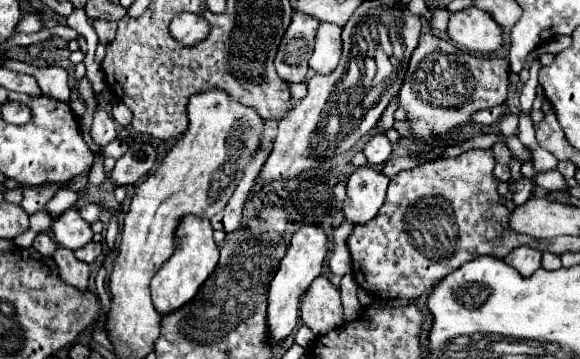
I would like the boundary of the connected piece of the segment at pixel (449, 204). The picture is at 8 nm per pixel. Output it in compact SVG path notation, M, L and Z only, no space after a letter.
M468 150L458 158L446 158L436 162L424 162L412 170L404 170L394 176L388 184L388 196L378 216L370 224L354 226L346 240L352 256L352 272L356 284L364 288L370 296L380 300L392 298L420 298L430 292L444 276L458 270L462 264L478 256L504 258L510 250L518 246L536 248L536 240L526 234L516 234L510 230L510 212L500 204L498 180L492 176L494 152L488 150Z

